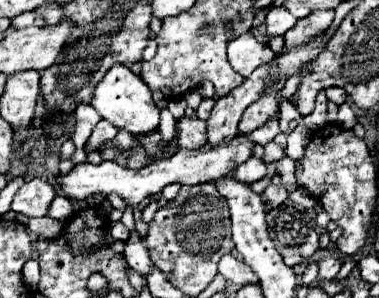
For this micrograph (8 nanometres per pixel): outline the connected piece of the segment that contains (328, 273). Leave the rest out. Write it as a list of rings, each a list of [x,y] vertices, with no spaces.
[[[325,258],[319,262],[319,278],[333,280],[341,268],[341,262],[337,258]]]

